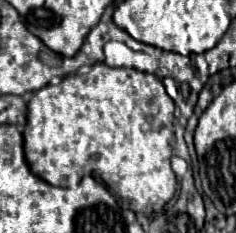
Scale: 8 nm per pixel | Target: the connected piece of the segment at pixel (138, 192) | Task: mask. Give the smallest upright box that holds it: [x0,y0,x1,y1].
[24,62,177,216]

